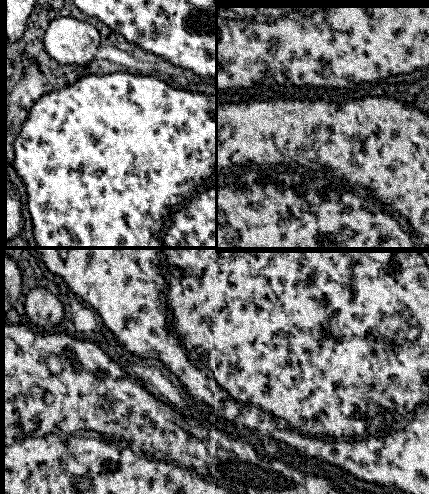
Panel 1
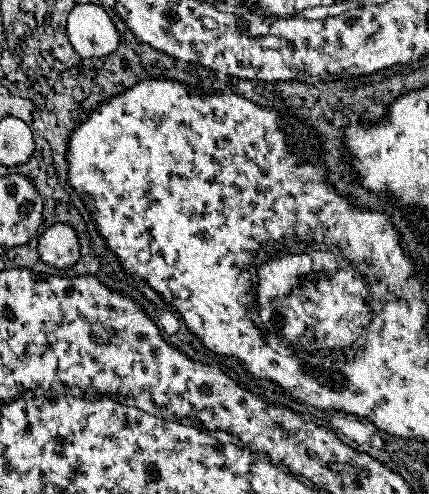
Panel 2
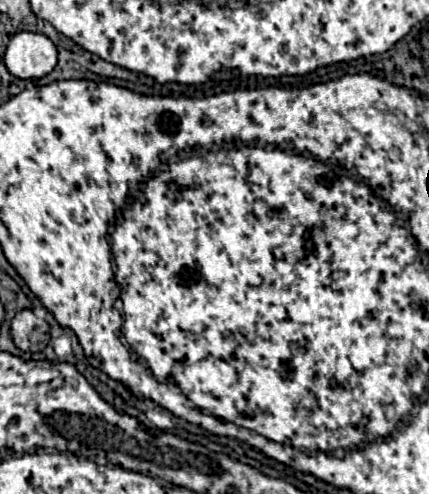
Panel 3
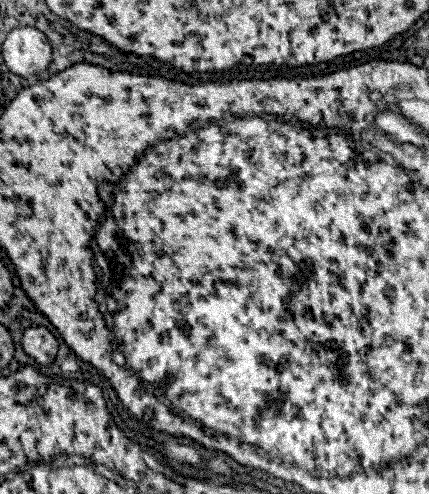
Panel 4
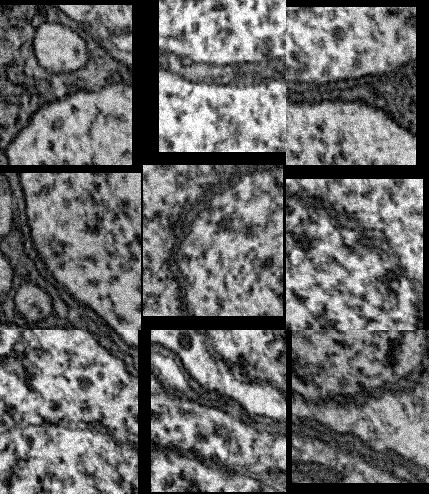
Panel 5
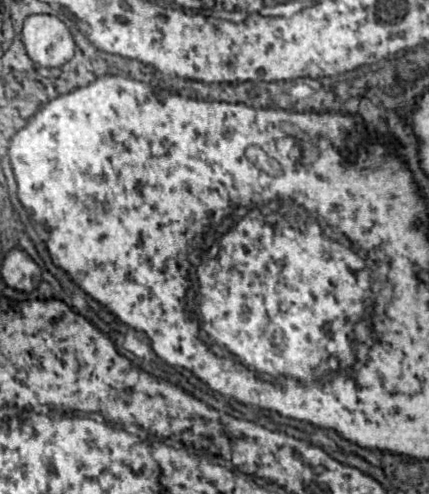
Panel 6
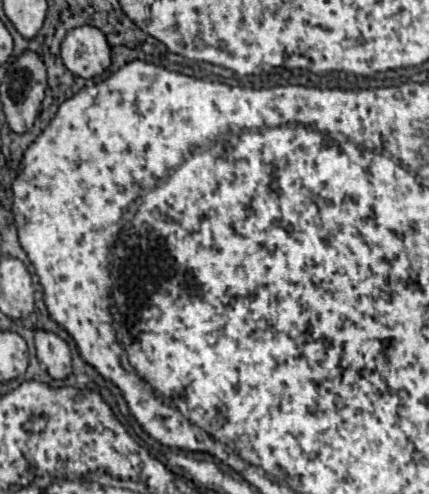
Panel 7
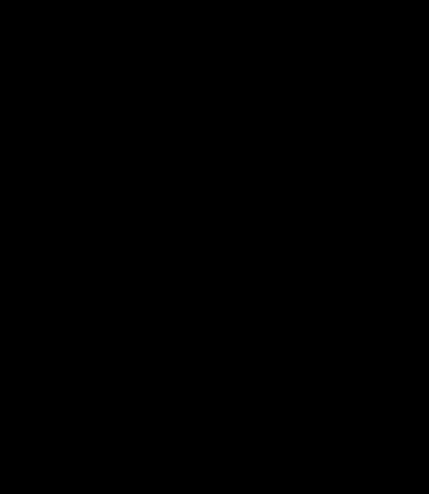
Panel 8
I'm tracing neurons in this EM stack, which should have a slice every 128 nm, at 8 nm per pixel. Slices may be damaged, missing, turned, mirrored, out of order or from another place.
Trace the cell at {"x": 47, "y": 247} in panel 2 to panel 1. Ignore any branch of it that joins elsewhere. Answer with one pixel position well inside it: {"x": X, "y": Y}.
{"x": 44, "y": 310}

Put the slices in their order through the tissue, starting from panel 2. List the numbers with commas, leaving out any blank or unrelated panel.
2, 6, 5, 1, 3, 4, 7

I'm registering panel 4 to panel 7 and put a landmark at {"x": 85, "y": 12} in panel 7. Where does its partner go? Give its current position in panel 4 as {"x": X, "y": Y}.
{"x": 21, "y": 15}

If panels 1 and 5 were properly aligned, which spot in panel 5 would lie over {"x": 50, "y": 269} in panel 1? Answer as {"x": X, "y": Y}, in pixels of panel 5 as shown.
{"x": 40, "y": 278}

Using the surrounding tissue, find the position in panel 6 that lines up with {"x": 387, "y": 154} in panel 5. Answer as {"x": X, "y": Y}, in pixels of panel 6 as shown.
{"x": 378, "y": 143}

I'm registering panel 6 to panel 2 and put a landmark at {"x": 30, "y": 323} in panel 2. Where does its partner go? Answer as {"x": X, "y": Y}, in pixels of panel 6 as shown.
{"x": 0, "y": 335}

